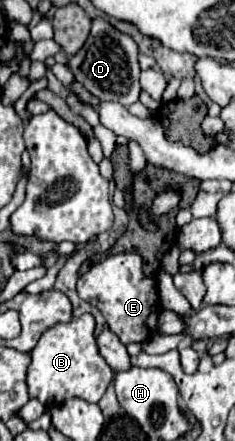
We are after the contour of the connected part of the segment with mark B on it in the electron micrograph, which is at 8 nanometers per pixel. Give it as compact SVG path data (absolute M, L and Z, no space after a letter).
M81 314L71 322L51 326L31 350L31 366L27 370L29 396L37 398L47 408L63 404L71 398L99 402L111 380L113 370L99 354L95 342L95 318L91 314Z

